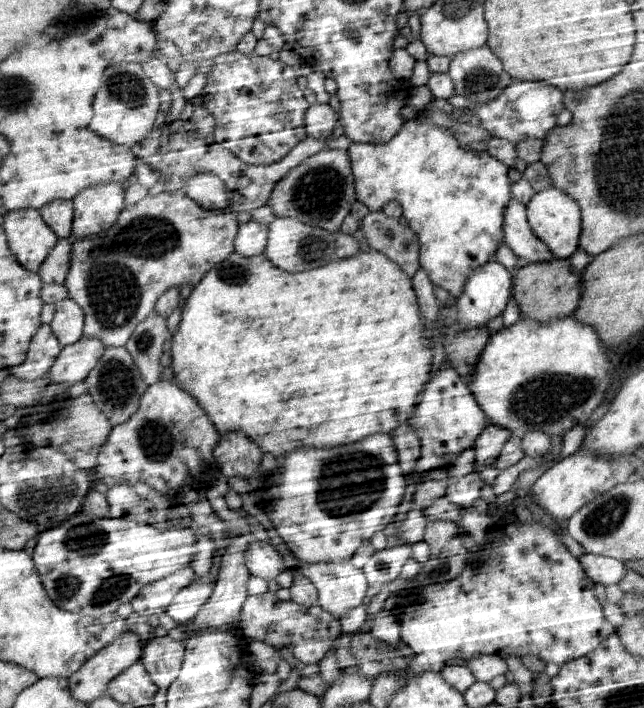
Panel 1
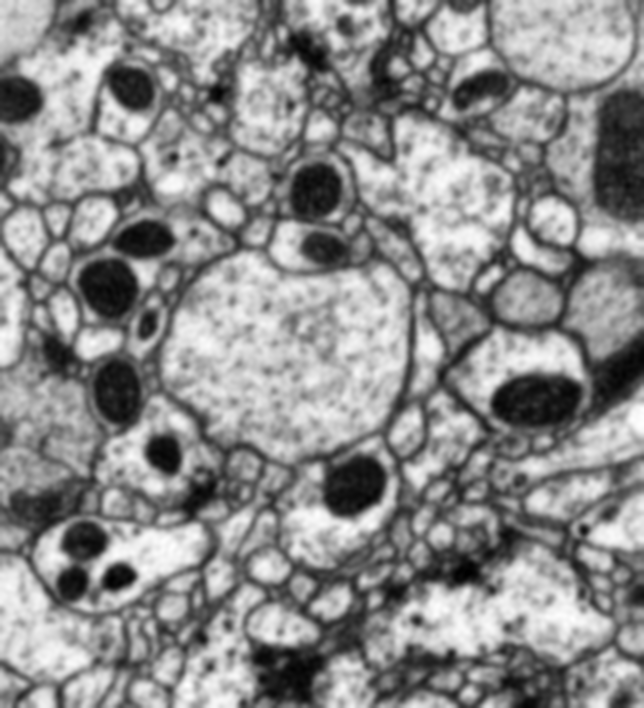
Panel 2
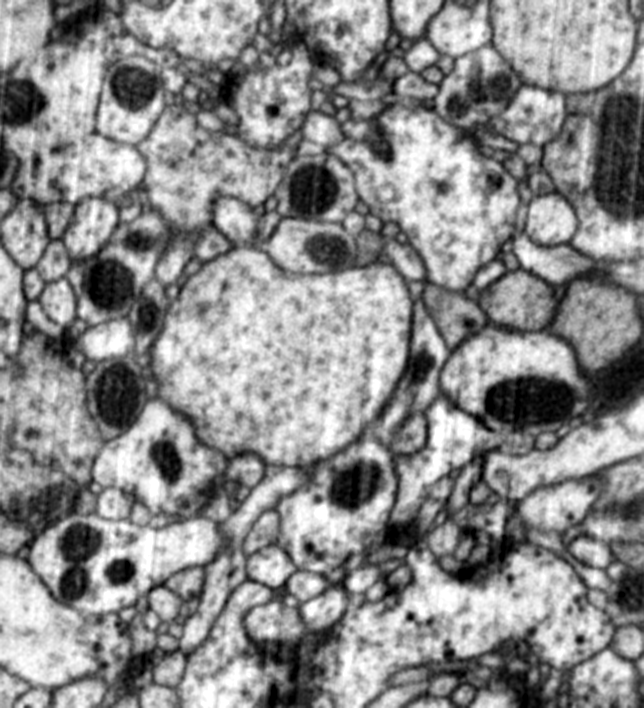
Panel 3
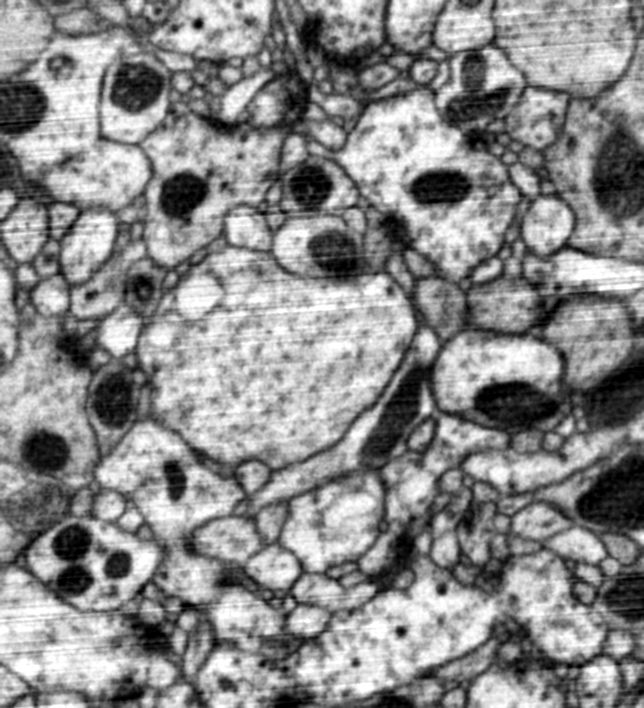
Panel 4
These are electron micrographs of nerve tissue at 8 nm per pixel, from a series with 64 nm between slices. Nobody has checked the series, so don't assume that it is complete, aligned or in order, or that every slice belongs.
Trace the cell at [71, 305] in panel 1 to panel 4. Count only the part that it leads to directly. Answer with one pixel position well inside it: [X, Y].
[50, 296]

